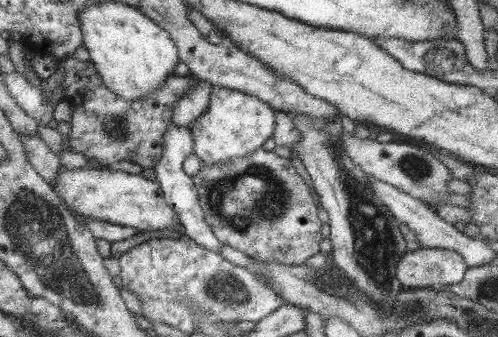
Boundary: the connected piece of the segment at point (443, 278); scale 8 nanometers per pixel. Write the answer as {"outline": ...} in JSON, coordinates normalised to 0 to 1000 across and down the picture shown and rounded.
{"outline":[[[839,736],[805,760],[795,822],[809,858],[873,855],[922,840],[936,798],[932,769],[912,745]]]}

